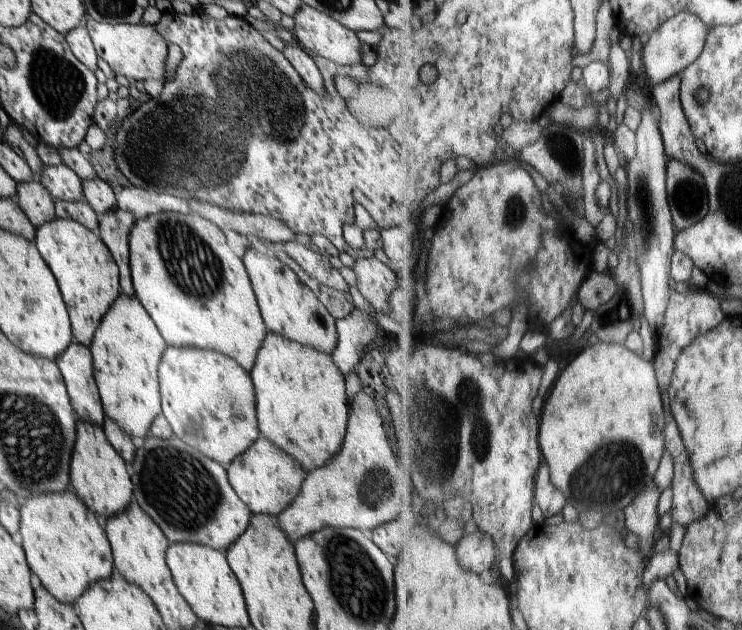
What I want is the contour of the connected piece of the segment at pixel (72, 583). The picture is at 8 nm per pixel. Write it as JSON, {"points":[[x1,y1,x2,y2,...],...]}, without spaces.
{"points":[[68,486,62,492,38,492,30,494,20,508,19,528,31,572,40,578,44,588,62,605,74,606,75,600,92,584,102,578,109,578,114,568,113,552,103,522,94,514]]}

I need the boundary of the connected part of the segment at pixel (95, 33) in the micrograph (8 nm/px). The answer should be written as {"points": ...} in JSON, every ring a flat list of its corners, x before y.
{"points":[[87,18,86,29,94,44,96,53,116,73,125,76,129,82,135,83,148,79,158,80,165,83,168,79,166,74,166,62,168,57,168,43,156,32,152,24,116,24,98,23,96,20]]}

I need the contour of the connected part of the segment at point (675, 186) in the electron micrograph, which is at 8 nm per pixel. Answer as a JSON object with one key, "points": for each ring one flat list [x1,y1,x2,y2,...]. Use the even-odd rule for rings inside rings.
{"points":[[672,157,669,163,669,194,675,222,680,231,703,222,711,214,711,191,707,179,701,171,679,160,679,158]]}

